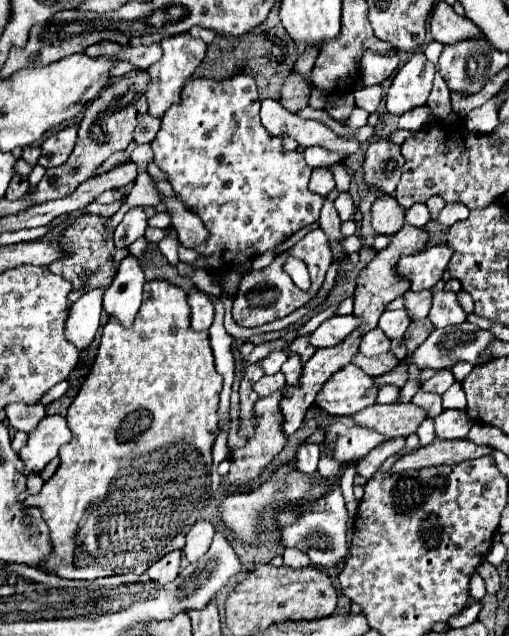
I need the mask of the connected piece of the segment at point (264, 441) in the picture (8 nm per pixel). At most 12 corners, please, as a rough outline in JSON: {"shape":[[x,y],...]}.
{"shape":[[281,392],[259,398],[255,436],[245,450],[231,450],[235,480],[257,478],[283,450]]}

